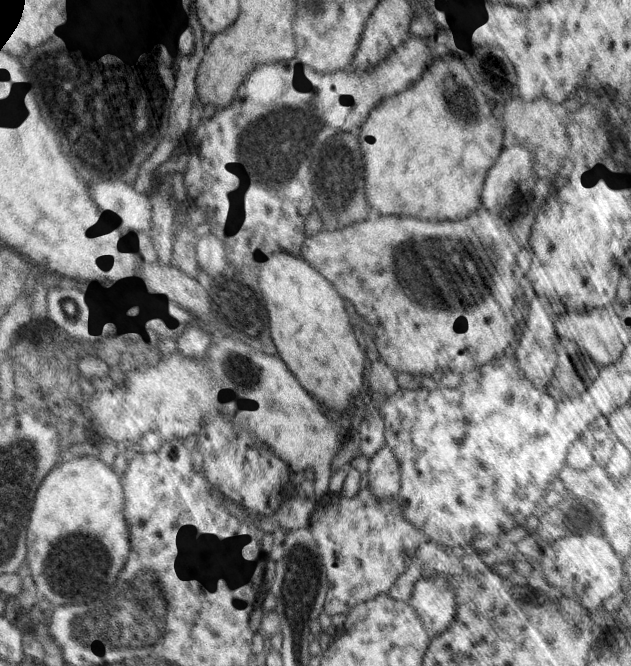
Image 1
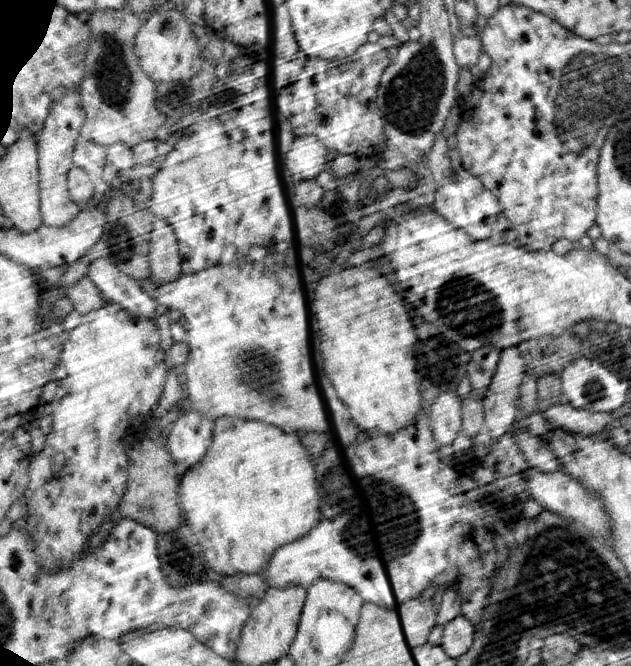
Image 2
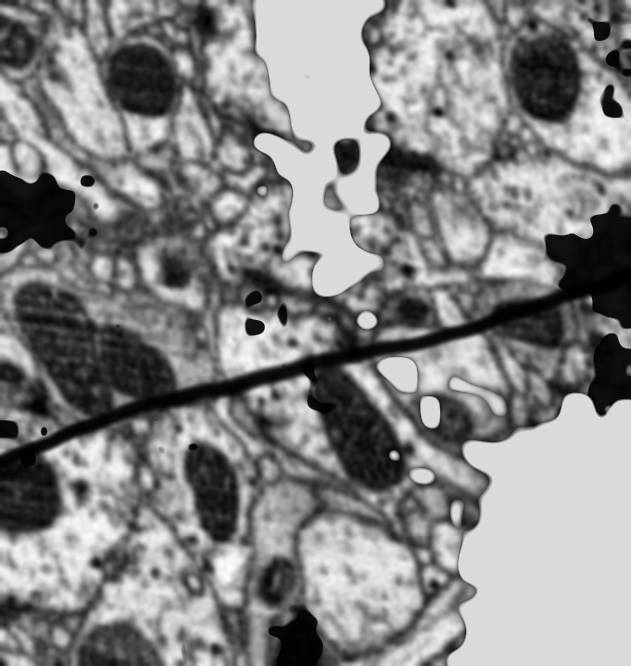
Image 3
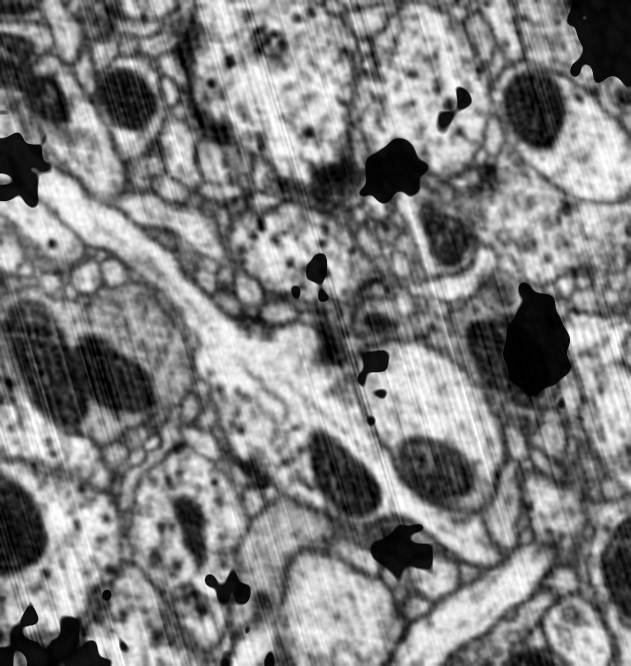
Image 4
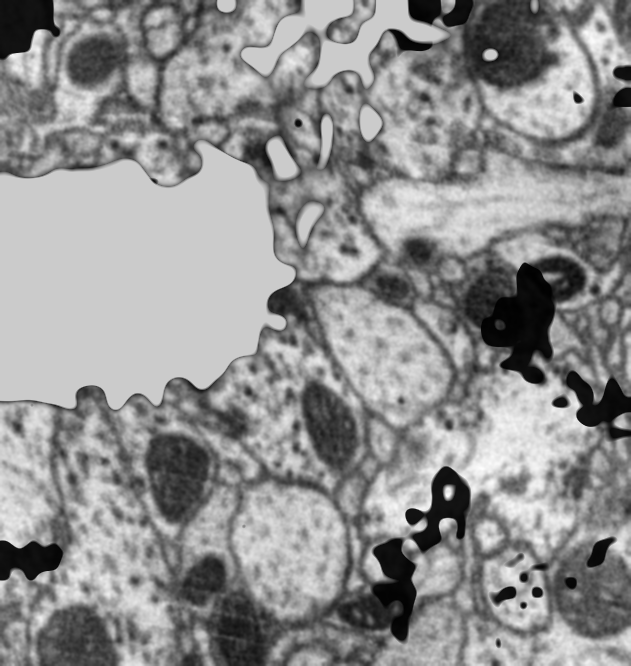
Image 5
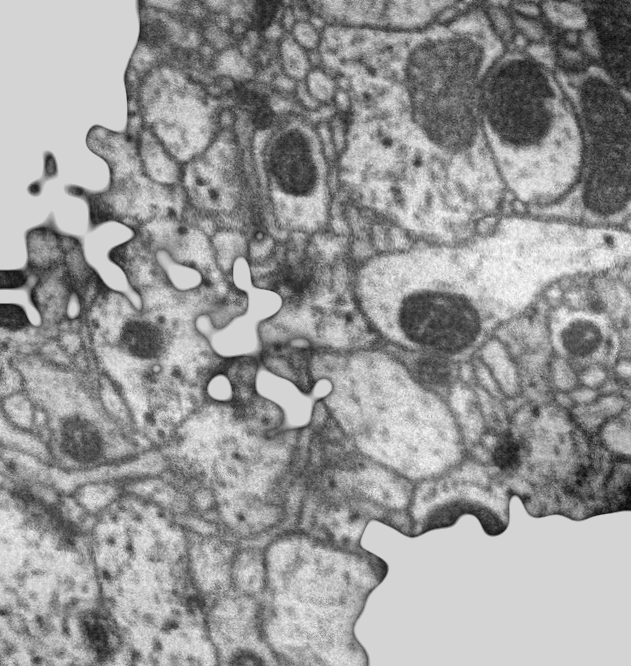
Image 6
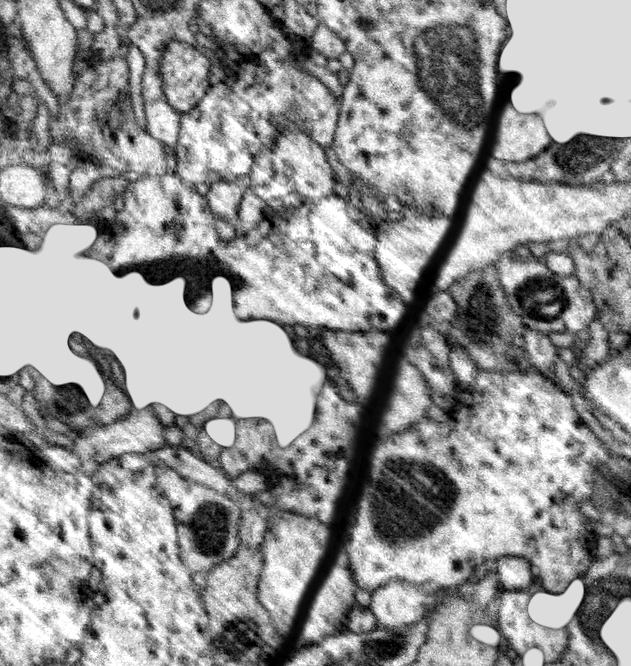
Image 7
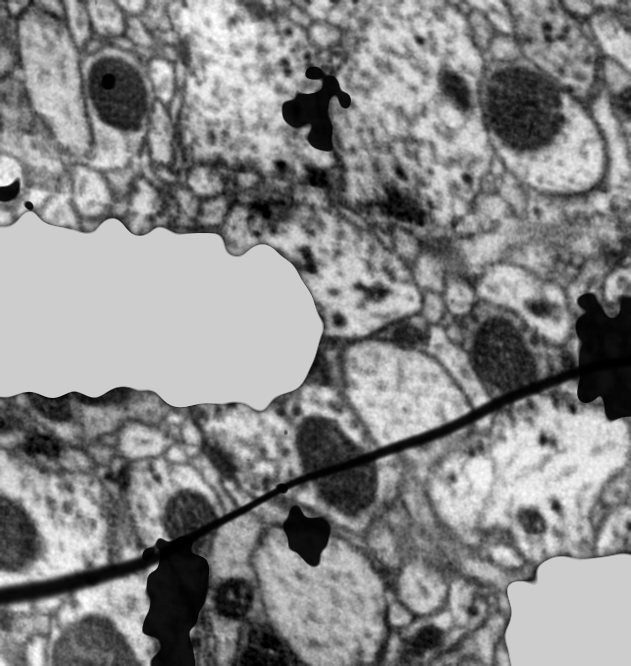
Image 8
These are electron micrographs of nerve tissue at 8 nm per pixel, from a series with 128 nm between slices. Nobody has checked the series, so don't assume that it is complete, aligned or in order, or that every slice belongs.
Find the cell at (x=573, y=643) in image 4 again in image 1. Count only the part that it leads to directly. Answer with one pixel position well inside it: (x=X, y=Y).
(x=214, y=0)

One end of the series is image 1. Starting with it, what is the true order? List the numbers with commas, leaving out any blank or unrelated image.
1, 2, 6, 7, 5, 8, 3, 4

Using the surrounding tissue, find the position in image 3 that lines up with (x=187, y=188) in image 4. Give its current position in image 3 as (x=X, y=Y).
(x=206, y=171)

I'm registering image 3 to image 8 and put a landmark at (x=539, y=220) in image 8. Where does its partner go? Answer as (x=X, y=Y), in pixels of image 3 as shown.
(x=563, y=190)

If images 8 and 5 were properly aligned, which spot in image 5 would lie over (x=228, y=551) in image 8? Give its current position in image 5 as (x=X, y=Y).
(x=218, y=522)

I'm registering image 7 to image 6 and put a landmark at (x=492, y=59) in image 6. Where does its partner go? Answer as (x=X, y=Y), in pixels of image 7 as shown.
(x=505, y=33)

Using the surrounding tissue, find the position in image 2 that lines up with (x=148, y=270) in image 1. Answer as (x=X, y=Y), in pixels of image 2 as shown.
(x=511, y=417)

